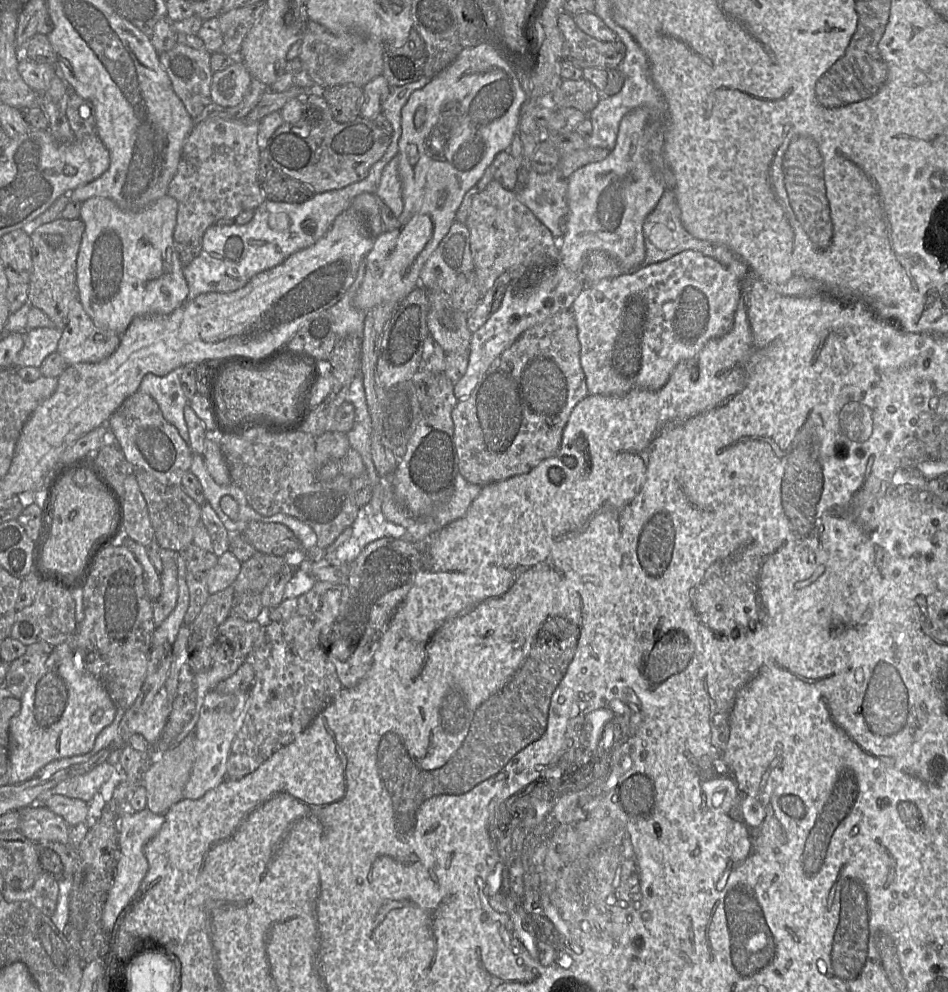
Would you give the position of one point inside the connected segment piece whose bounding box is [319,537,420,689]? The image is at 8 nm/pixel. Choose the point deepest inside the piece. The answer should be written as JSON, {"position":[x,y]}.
{"position":[378,580]}

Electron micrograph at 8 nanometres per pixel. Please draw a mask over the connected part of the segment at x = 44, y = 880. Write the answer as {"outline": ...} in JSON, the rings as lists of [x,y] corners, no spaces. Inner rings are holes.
{"outline":[[[41,873],[34,885],[27,890],[15,890],[5,884],[3,896],[7,902],[27,901],[51,917],[57,907],[59,884],[55,879]]]}

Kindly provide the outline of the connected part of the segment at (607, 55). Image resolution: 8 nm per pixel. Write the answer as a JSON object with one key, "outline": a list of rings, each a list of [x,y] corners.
{"outline":[[[563,12],[558,17],[563,34],[561,59],[574,66],[585,68],[618,68],[625,57],[626,47],[621,40],[602,42],[584,33],[571,14]]]}

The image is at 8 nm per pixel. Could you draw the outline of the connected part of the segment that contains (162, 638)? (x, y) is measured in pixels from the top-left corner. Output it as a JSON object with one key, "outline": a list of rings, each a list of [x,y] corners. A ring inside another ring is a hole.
{"outline":[[[182,554],[176,556],[178,596],[176,606],[170,615],[153,631],[152,646],[173,645],[180,627],[184,624],[184,615],[189,605],[189,590],[186,583],[186,562]]]}

